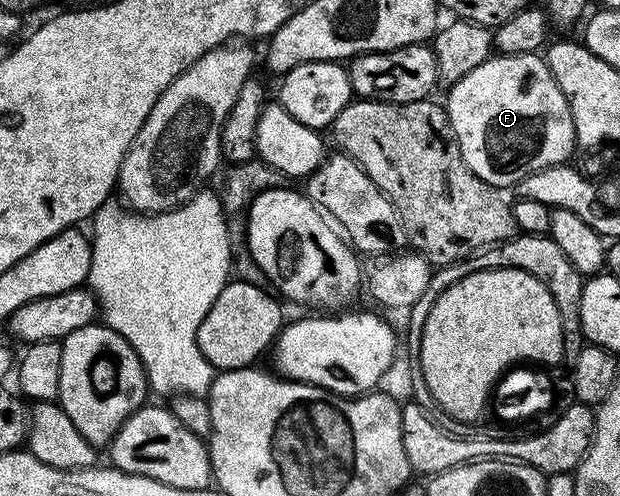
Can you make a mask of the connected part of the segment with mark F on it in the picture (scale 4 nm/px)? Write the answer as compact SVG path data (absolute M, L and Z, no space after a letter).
M538 53L492 56L473 68L469 76L457 80L446 93L447 119L457 136L461 156L476 176L489 184L500 188L514 187L516 182L529 176L529 172L564 165L570 159L567 157L577 150L569 104L557 80L551 75L551 69Z

